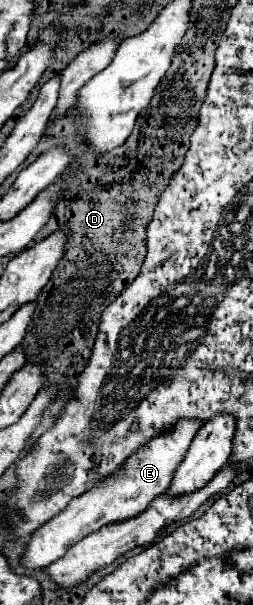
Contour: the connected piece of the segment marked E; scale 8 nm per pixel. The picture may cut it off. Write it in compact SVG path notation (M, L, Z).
M178 419L170 429L158 433L156 437L152 437L148 441L148 445L144 443L136 453L132 453L124 461L120 471L104 477L92 489L74 497L66 505L64 511L54 515L50 521L40 525L32 533L28 545L26 545L24 565L30 569L48 567L52 561L62 557L76 541L94 533L102 525L108 525L112 521L124 521L124 517L136 517L136 513L142 513L154 497L158 497L160 493L164 493L168 489L168 485L174 477L174 471L178 469L180 461L188 453L192 437L196 435L196 431L202 425L204 423L200 419Z

